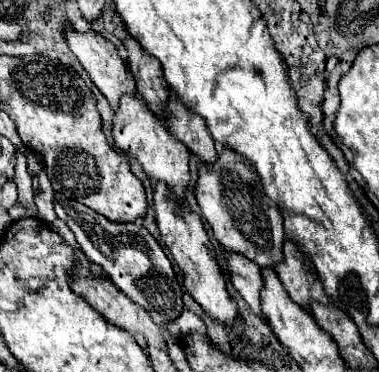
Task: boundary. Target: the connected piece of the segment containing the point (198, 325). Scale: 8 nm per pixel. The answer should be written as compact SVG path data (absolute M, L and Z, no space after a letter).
M183 310L181 316L177 318L177 322L173 322L173 324L169 326L169 330L177 330L177 336L185 336L185 334L189 334L191 330L195 330L195 332L199 332L205 340L209 340L209 336L207 336L207 326L203 324L203 320L201 320L199 316L195 316L195 314L189 312L189 310Z

